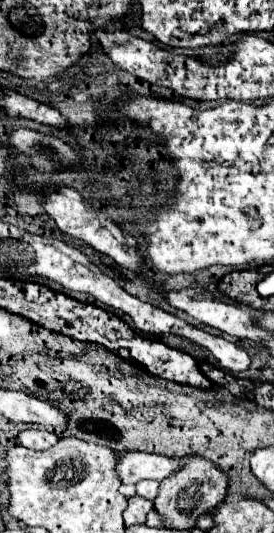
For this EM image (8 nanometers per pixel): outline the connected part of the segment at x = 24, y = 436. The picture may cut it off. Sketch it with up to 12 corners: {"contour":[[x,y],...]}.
{"contour":[[43,428],[19,432],[17,444],[31,450],[47,450],[57,434]]}

